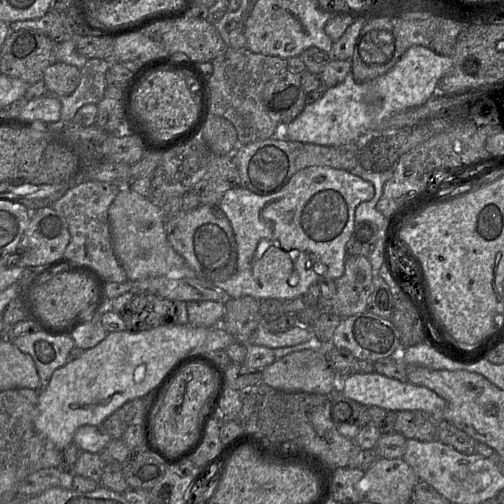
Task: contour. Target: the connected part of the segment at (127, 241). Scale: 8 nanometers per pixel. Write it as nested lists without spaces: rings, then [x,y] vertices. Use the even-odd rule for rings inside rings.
[[[120,189],[108,208],[108,222],[112,248],[127,278],[133,283],[143,283],[150,278],[196,278],[196,273],[184,258],[170,245],[163,222],[162,208],[149,198],[131,189]]]

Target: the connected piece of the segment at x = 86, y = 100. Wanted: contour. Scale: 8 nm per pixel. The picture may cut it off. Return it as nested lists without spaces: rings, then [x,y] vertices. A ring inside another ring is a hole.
[[[91,58],[80,69],[81,80],[78,87],[67,96],[59,96],[61,103],[60,120],[70,121],[77,110],[85,104],[99,103],[107,87],[106,73],[110,67],[110,61]]]

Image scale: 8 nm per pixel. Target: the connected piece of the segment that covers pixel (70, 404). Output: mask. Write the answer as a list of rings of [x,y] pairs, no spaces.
[[[161,324],[149,330],[108,332],[96,346],[55,370],[45,389],[38,390],[36,430],[63,449],[83,425],[101,425],[124,403],[149,395],[182,358],[203,349],[209,328]]]

